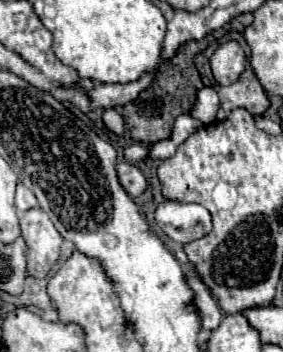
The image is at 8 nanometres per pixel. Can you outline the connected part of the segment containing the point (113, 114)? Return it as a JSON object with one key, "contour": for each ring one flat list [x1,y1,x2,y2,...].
{"contour":[[106,108,104,114,102,114,102,120,104,120,106,128,112,130,114,134,122,134,124,132,124,118,122,118,118,108]]}

